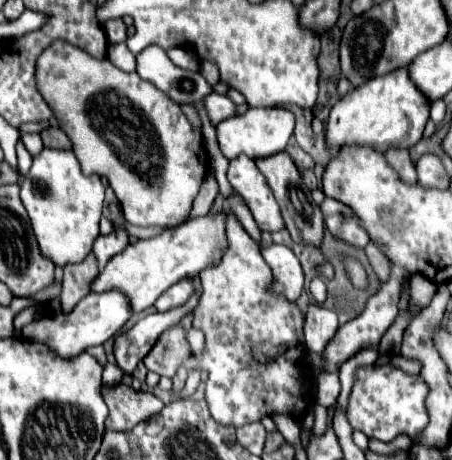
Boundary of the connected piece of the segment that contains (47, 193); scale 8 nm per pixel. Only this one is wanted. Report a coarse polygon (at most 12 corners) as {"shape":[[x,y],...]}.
{"shape":[[43,148],[21,182],[41,252],[81,262],[105,186],[73,150]]}

